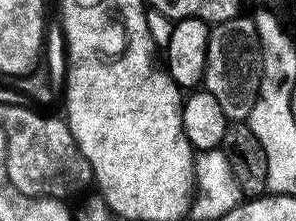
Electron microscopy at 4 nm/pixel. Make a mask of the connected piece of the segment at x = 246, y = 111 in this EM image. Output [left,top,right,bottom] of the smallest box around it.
[202,16,261,122]

